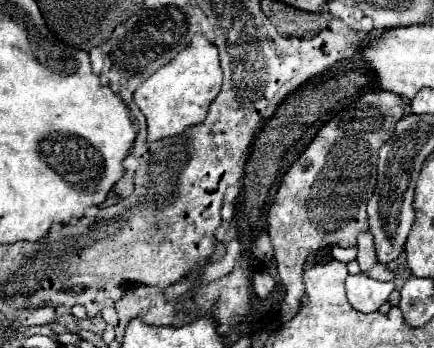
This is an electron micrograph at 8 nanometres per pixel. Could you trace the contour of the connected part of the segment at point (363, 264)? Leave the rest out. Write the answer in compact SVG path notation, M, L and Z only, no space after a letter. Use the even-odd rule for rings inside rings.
M368 230L368 232L360 232L356 246L358 246L358 258L356 258L356 260L358 260L360 268L362 268L362 272L366 272L366 270L370 270L374 264L378 264L370 230Z

